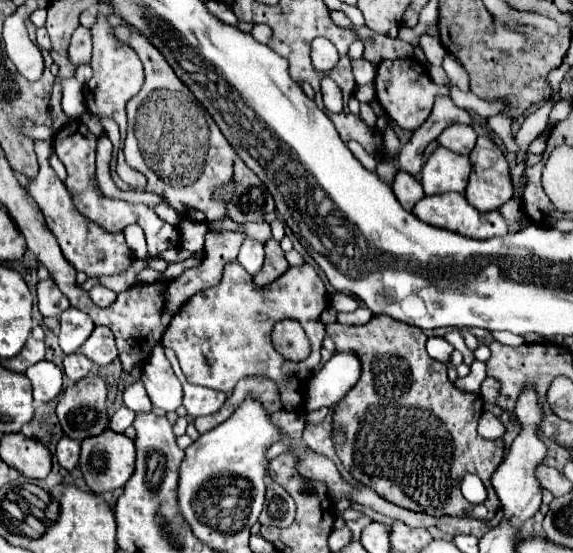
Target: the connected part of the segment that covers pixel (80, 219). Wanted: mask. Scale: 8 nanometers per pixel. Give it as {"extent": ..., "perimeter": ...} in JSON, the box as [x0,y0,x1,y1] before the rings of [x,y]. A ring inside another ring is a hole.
{"extent":[28,140,134,276],"perimeter":[[[36,140],[34,148],[38,150],[38,164],[40,164],[40,172],[34,180],[30,180],[30,188],[28,194],[36,200],[36,204],[40,206],[46,224],[50,228],[50,232],[56,236],[64,258],[76,268],[86,272],[88,276],[114,276],[114,274],[122,274],[124,270],[128,270],[134,262],[134,254],[132,250],[126,246],[124,236],[118,232],[106,232],[102,228],[98,228],[98,224],[90,224],[90,220],[86,220],[86,216],[78,216],[78,210],[74,208],[64,182],[56,176],[56,172],[50,166],[50,156],[52,156],[52,142],[48,140]]]}

